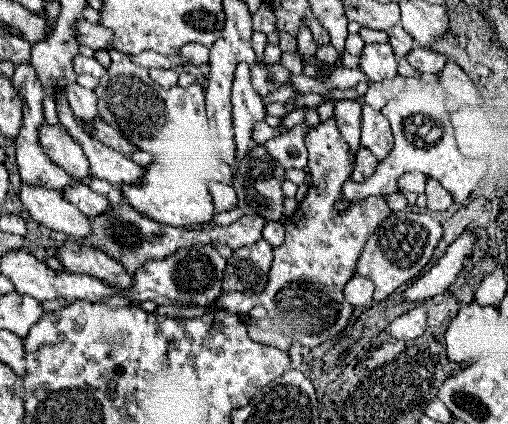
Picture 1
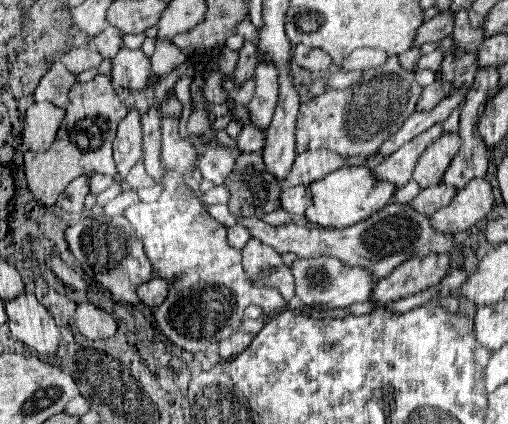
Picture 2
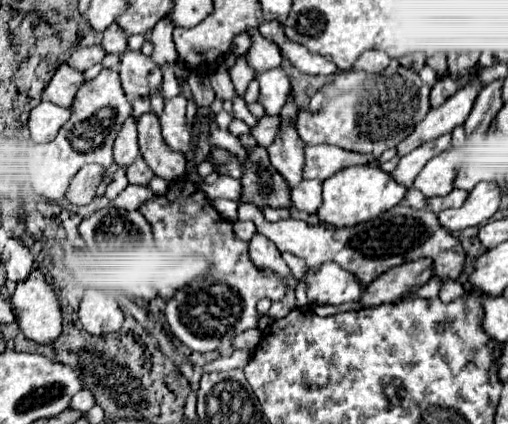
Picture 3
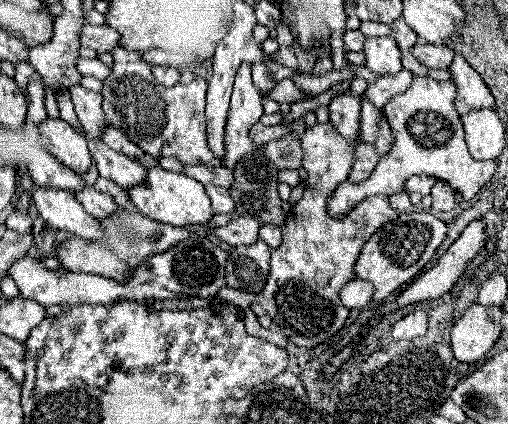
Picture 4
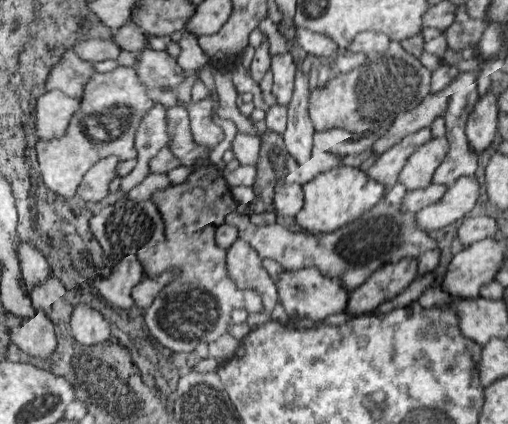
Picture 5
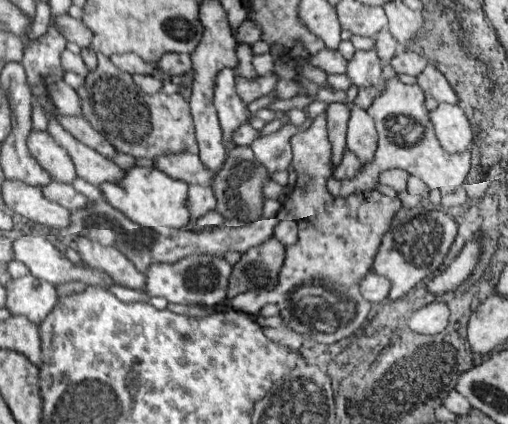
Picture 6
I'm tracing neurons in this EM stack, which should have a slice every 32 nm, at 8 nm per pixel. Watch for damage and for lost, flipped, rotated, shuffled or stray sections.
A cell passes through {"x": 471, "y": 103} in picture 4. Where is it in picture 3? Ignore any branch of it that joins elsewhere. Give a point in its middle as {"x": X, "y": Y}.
{"x": 65, "y": 82}

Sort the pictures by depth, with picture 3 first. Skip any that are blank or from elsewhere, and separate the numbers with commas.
3, 5, 2, 6, 1, 4

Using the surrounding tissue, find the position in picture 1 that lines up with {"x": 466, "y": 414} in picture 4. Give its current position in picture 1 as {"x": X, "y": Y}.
{"x": 456, "y": 416}

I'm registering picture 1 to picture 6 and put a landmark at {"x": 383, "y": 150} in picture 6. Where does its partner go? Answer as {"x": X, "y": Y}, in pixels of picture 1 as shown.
{"x": 399, "y": 152}

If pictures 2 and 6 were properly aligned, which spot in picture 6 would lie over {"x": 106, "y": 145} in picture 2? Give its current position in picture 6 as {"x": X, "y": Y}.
{"x": 384, "y": 141}

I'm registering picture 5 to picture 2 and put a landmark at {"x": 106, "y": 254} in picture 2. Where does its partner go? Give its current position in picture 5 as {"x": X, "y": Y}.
{"x": 127, "y": 240}

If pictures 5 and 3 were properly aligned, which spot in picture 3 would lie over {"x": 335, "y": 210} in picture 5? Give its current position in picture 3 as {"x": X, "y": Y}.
{"x": 353, "y": 208}

